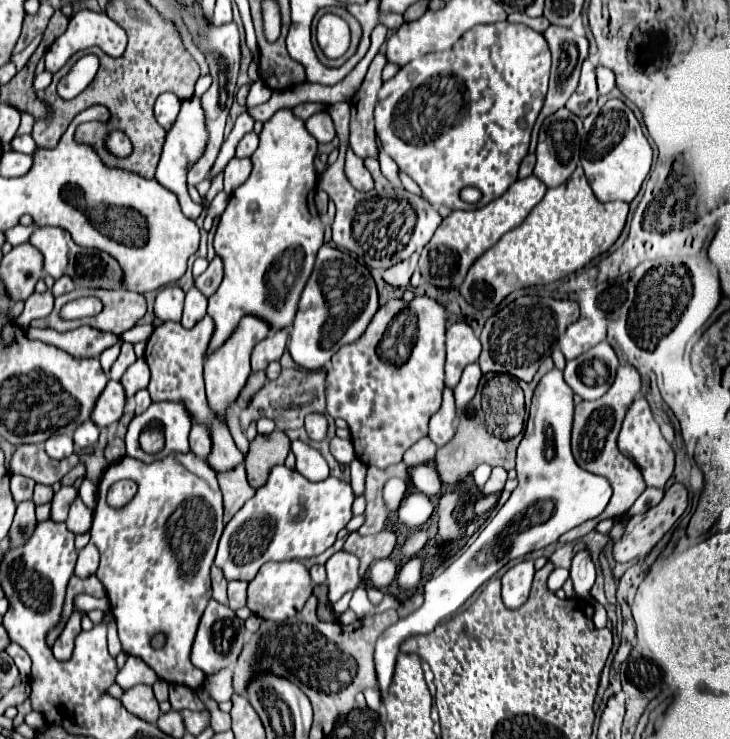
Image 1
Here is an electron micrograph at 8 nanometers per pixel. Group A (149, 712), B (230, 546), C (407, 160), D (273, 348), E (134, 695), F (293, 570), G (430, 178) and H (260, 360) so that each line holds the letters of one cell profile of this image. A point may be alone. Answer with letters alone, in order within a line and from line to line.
A E
B
C G
D H
F

